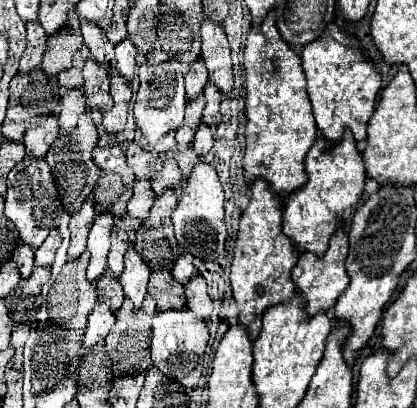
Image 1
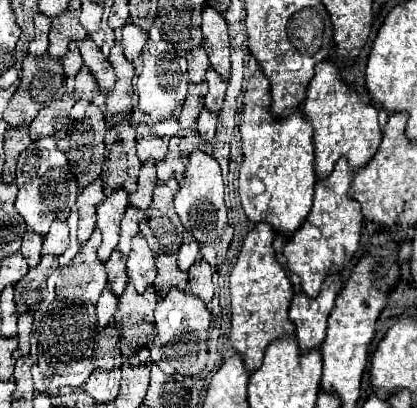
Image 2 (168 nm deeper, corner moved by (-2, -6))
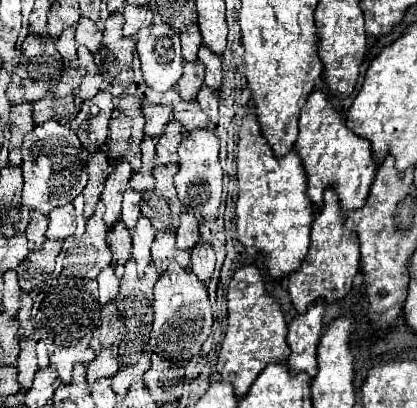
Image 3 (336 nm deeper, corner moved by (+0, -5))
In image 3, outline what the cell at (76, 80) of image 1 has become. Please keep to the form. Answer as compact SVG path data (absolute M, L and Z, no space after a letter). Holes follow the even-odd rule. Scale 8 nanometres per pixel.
M73 28L63 30L63 34L57 40L57 50L61 52L62 58L67 62L72 62L77 58L77 44L73 38Z

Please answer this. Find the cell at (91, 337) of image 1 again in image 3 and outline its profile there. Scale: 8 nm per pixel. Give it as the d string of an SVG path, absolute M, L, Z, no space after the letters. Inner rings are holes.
M107 268L107 270L103 270L103 274L99 274L97 282L99 283L98 300L104 306L117 297L120 280L117 280L117 276L115 276L115 272L111 268Z

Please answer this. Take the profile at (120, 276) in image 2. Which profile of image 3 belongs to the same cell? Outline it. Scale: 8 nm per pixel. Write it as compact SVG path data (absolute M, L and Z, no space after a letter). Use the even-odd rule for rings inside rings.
M117 222L115 230L107 234L107 246L111 248L113 254L113 268L121 268L125 266L125 262L129 260L129 250L131 250L131 234L129 230L123 226L123 222Z

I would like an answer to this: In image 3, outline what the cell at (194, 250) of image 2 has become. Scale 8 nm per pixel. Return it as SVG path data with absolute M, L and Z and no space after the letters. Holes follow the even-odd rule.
M181 214L181 224L177 232L177 248L179 250L191 250L199 242L199 230L197 230L197 218L191 218L191 214Z

